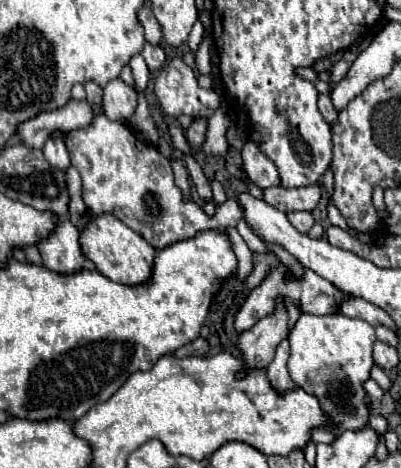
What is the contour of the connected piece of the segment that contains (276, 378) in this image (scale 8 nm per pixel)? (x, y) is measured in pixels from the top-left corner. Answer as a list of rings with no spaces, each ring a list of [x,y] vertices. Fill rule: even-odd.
[[[284,339],[278,349],[276,349],[276,357],[274,361],[268,365],[266,373],[268,373],[268,381],[270,385],[280,393],[280,395],[286,395],[288,391],[294,389],[294,383],[288,375],[288,369],[286,369],[286,361],[288,361],[288,351],[290,351],[290,345],[288,341]]]

